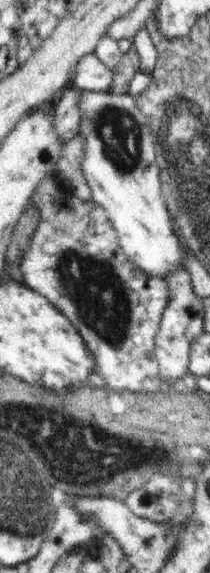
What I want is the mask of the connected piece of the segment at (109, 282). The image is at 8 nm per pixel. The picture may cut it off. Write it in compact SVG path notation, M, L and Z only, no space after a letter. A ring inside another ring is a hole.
M54 174L45 178L46 183L44 185L42 182L38 183L35 195L31 197L28 206L38 210L39 221L29 245L30 249L27 249L19 265L24 277L23 283L30 289L38 291L40 295L46 295L46 299L50 299L50 303L54 303L58 311L62 311L69 319L72 326L80 333L84 344L89 347L96 362L96 372L104 379L109 389L158 393L160 384L164 380L159 375L153 351L160 320L169 298L169 287L164 279L146 274L124 254L110 219L102 207L93 200L80 200L74 195L64 195L62 186ZM44 189L50 191L58 189L58 193L56 195L48 193L48 199L44 201L44 195L40 195Z

